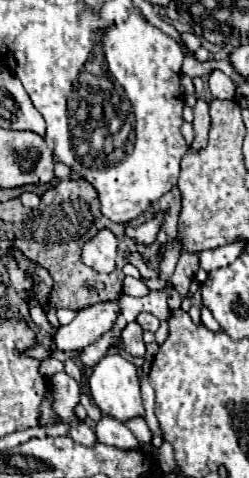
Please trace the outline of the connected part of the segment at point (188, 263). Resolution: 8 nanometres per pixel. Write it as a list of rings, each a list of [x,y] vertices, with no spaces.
[[[183,252],[179,262],[177,262],[177,268],[175,268],[175,274],[171,278],[171,284],[173,288],[179,292],[181,298],[189,298],[189,284],[193,282],[195,278],[195,272],[199,270],[199,256],[197,254],[189,254],[189,252]]]

